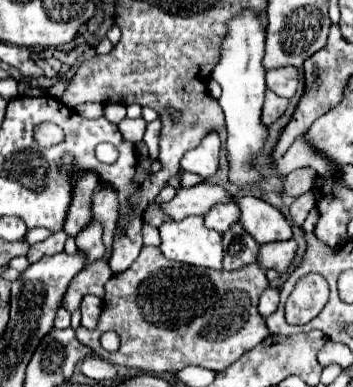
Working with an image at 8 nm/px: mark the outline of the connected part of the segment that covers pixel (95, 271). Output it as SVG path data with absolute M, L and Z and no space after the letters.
M97 260L95 264L85 266L85 270L81 270L73 282L69 284L65 296L63 296L63 306L73 314L79 306L79 300L85 294L93 294L97 298L103 300L105 296L105 282L113 276L109 264L105 260Z

